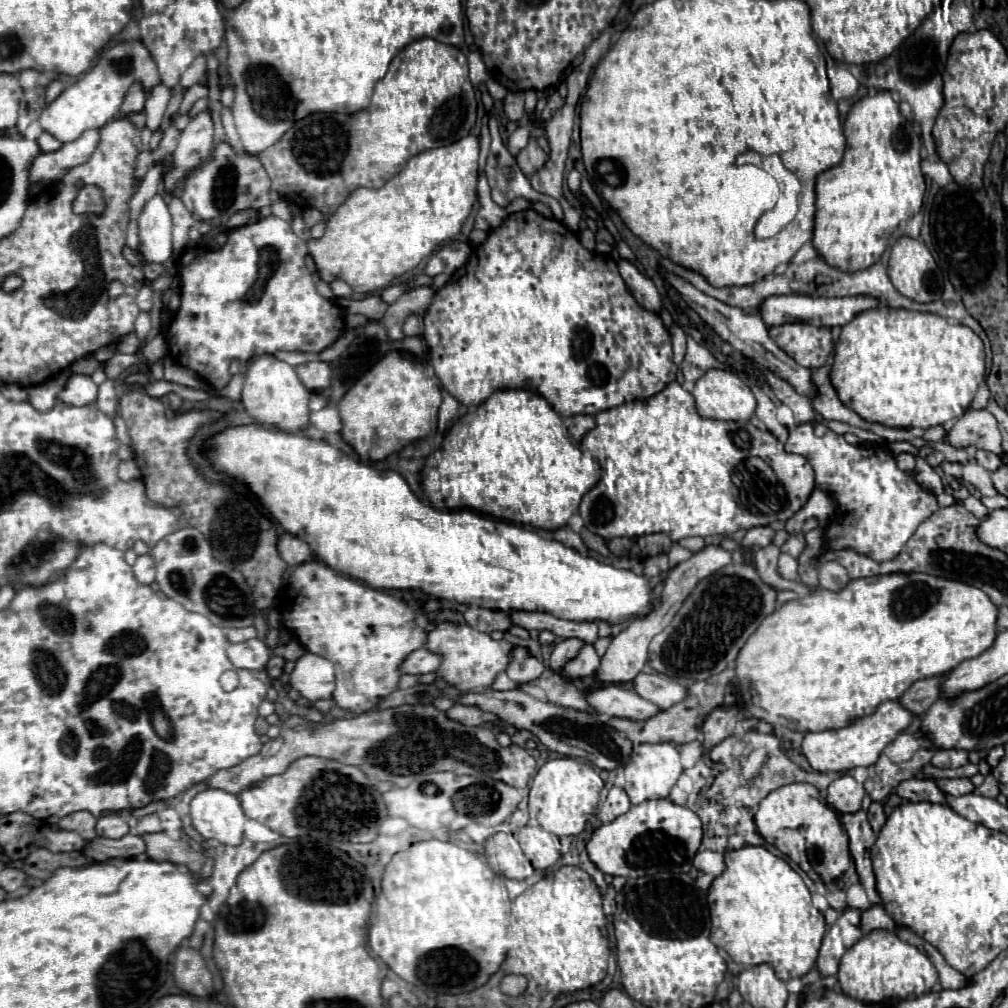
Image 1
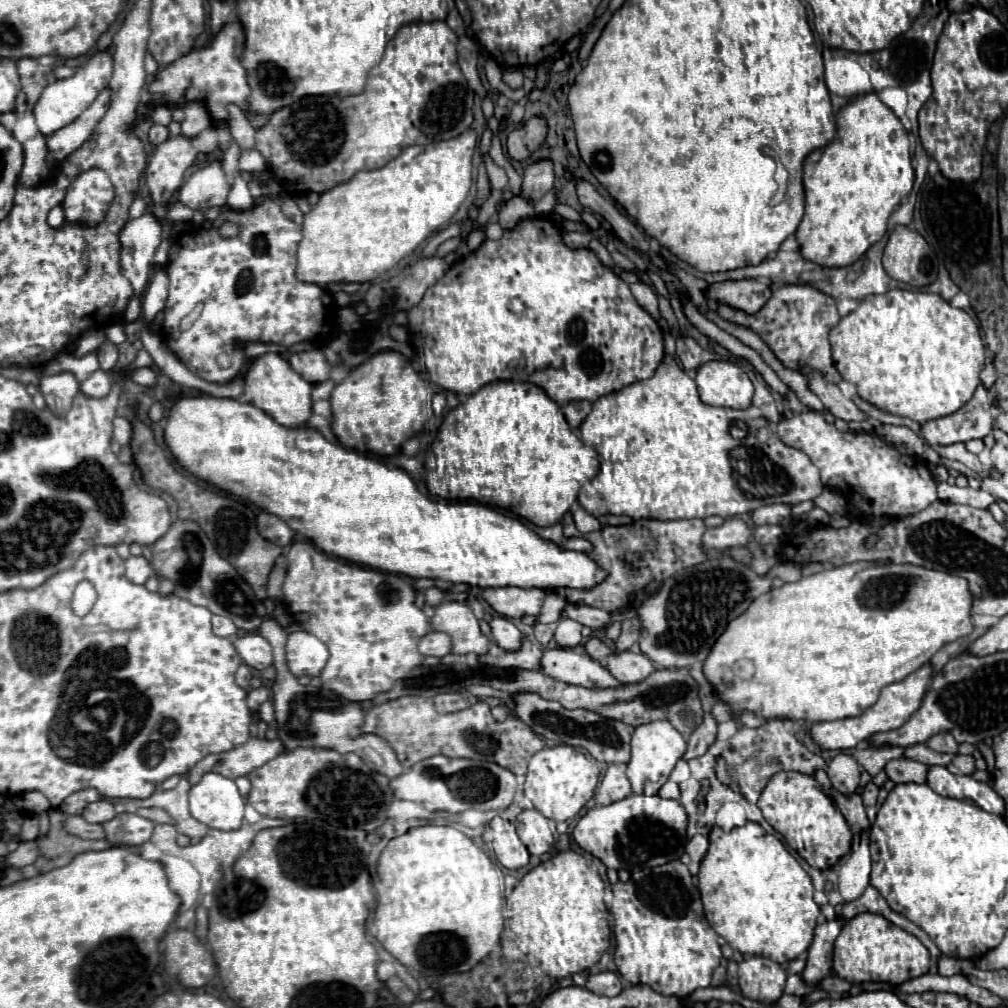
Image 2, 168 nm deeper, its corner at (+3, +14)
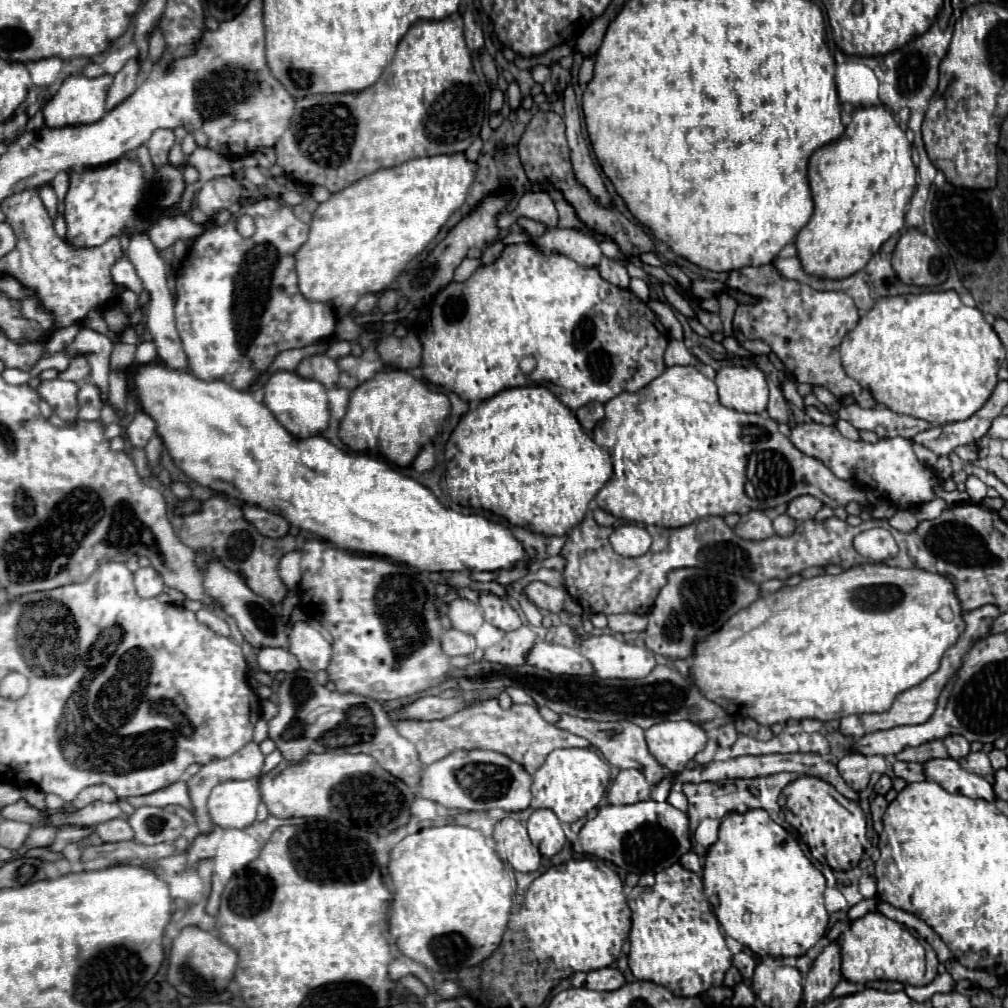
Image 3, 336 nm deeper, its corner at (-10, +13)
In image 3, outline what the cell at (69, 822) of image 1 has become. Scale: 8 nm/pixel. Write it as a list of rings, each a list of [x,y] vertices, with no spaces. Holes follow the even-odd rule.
[[[92,785],[92,787],[86,787],[82,793],[78,793],[78,797],[70,805],[72,809],[82,809],[94,801],[118,801],[118,797],[108,785]]]

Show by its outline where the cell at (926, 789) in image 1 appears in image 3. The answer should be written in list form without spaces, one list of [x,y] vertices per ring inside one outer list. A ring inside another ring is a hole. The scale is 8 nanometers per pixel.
[[[894,761],[894,775],[902,777],[906,783],[924,781],[924,765],[922,763],[906,763],[906,761]]]

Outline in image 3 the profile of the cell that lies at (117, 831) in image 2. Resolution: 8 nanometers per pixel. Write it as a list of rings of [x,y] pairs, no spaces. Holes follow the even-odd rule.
[[[140,807],[126,821],[134,829],[134,841],[140,845],[172,843],[182,833],[182,819],[160,807]]]

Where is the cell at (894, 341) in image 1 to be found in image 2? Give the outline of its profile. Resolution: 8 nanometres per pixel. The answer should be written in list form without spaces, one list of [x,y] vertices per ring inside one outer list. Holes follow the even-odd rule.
[[[889,290],[881,296],[867,296],[859,308],[843,316],[829,334],[833,362],[843,380],[855,384],[857,394],[879,410],[907,416],[919,424],[949,416],[965,406],[981,384],[979,372],[985,366],[985,346],[975,320],[959,308],[953,308],[939,294]]]

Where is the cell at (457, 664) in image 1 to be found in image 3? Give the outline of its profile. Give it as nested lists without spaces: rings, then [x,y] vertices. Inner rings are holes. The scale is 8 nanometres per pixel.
[[[454,599],[450,603],[448,617],[450,617],[450,623],[454,629],[468,633],[468,635],[476,635],[476,631],[484,623],[484,613],[482,613],[480,605],[472,603],[468,599]]]

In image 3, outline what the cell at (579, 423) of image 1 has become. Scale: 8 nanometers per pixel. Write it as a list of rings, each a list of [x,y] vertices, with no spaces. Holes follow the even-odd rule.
[[[588,403],[576,411],[576,417],[578,417],[580,425],[584,427],[584,431],[590,433],[594,429],[594,425],[604,417],[604,407],[602,407],[602,403]]]

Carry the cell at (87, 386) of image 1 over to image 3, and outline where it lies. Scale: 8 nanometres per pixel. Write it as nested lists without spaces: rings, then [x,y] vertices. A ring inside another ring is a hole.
[[[42,381],[38,387],[38,395],[46,399],[52,411],[66,423],[76,423],[78,419],[78,391],[80,387],[74,381]]]

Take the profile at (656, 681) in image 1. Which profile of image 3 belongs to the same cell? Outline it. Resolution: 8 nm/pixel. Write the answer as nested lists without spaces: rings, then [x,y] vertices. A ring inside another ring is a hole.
[[[590,635],[582,641],[580,653],[594,665],[596,677],[602,679],[638,679],[650,675],[656,667],[650,649],[630,645],[614,635]]]

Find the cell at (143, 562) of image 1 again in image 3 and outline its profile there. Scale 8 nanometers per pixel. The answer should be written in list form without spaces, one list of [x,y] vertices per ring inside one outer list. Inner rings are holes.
[[[140,567],[134,573],[134,585],[140,597],[156,597],[164,591],[164,581],[154,567]]]

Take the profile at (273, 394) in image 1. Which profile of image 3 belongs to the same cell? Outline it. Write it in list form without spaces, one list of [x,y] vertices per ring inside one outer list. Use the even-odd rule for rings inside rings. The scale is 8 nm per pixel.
[[[276,371],[264,385],[264,403],[274,413],[278,423],[290,431],[294,437],[312,437],[322,433],[330,421],[328,391],[322,383],[314,379],[304,379],[296,371]]]

